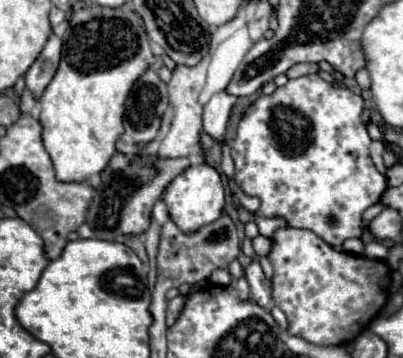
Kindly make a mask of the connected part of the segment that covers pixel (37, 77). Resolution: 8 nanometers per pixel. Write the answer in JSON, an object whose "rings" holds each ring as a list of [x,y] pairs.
{"rings":[[[50,35],[46,47],[42,49],[42,53],[38,55],[36,63],[32,63],[32,67],[26,73],[26,87],[40,97],[40,93],[46,89],[46,85],[52,81],[58,63],[60,63],[60,51],[62,51],[62,39],[58,35]]]}

